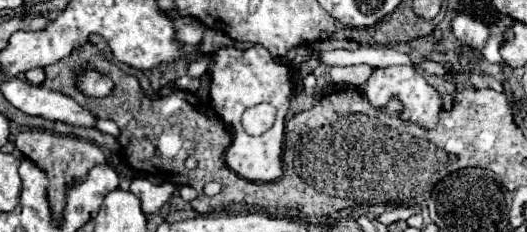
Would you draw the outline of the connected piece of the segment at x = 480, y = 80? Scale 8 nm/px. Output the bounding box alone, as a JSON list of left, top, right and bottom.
[471,73,504,93]

